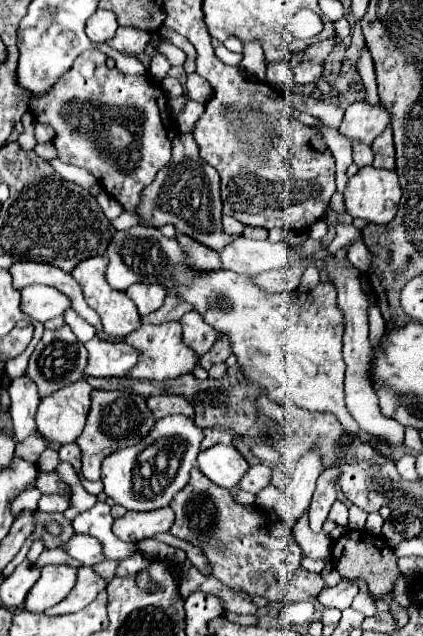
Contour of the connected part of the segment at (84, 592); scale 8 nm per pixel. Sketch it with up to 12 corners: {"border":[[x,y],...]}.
{"border":[[80,567],[74,589],[46,615],[82,611],[106,589],[92,567]]}

